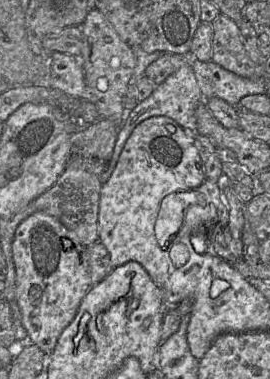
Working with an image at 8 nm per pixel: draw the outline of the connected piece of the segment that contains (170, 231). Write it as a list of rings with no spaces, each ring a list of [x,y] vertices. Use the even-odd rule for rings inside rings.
[[[187,191],[171,193],[161,202],[155,224],[156,240],[161,248],[166,244],[172,248],[171,244],[184,224],[186,202],[183,197],[186,194]]]

